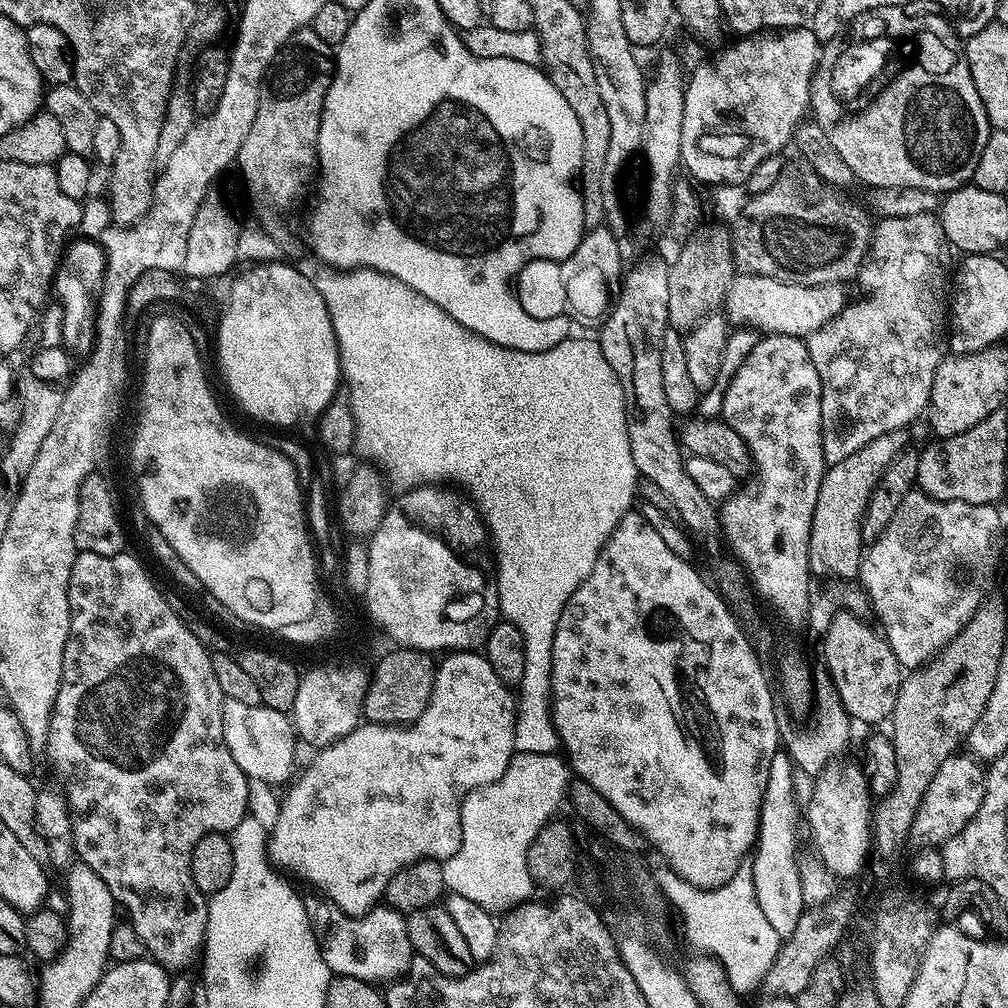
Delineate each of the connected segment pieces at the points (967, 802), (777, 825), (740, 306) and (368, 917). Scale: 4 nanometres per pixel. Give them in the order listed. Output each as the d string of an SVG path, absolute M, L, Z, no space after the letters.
M957 754L946 758L934 774L934 782L926 786L922 806L912 823L912 836L924 841L928 846L942 846L950 838L957 836L978 814L984 797L984 777L986 768L971 754Z
M778 750L771 759L759 814L759 828L750 863L758 906L776 934L783 940L794 932L806 905L802 898L800 858L798 858L798 822L802 812L796 798L795 767L788 754Z
M738 274L730 282L722 308L733 325L749 324L752 328L761 328L761 333L773 336L806 338L844 311L844 290L844 284L798 286L778 282L774 278Z
M320 900L311 901L308 917L329 973L369 982L391 982L408 971L414 951L401 913L394 908L377 906L363 916L348 916L336 904Z

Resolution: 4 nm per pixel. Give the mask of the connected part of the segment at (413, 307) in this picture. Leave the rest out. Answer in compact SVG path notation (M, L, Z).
M364 268L348 270L343 274L335 274L330 270L325 273L325 276L316 276L314 281L322 298L325 299L333 322L333 330L336 332L342 376L346 381L348 397L354 410L357 445L361 449L364 447L373 456L369 457L382 465L387 479L393 485L396 483L404 488L412 488L415 484L423 486L433 482L453 482L466 490L472 503L484 517L491 543L494 545L497 571L496 593L500 595L500 610L507 623L518 626L518 630L522 630L526 650L524 676L518 685L514 749L522 754L550 755L555 753L561 747L560 736L552 721L552 655L554 654L556 627L566 602L574 594L574 590L582 586L590 570L594 570L594 562L598 562L604 544L611 538L618 522L622 522L624 513L633 507L632 499L636 500L638 496L638 483L636 484L638 473L634 466L634 458L630 458L630 438L626 434L626 410L622 398L622 386L614 370L610 370L610 362L606 362L599 343L595 339L569 338L563 340L558 346L541 352L523 352L513 348L504 348L500 344L491 344L488 340L468 331L458 321L443 312L437 304L430 302L425 296L418 294L410 286L406 286L393 276L385 275L384 272Z

